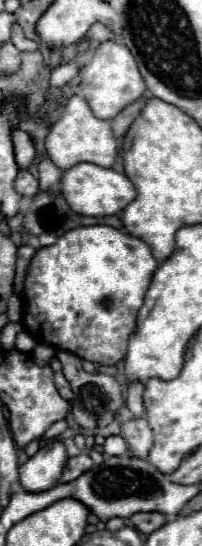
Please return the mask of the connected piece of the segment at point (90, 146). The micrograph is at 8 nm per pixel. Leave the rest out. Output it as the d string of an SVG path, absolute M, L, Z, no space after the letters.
M74 94L72 98L68 98L62 116L58 118L58 122L54 122L54 126L50 128L46 136L46 152L48 152L48 158L60 170L68 170L70 166L80 164L80 162L92 162L102 168L110 168L116 160L118 144L116 144L116 138L112 136L110 122L96 118L88 102L82 96Z

